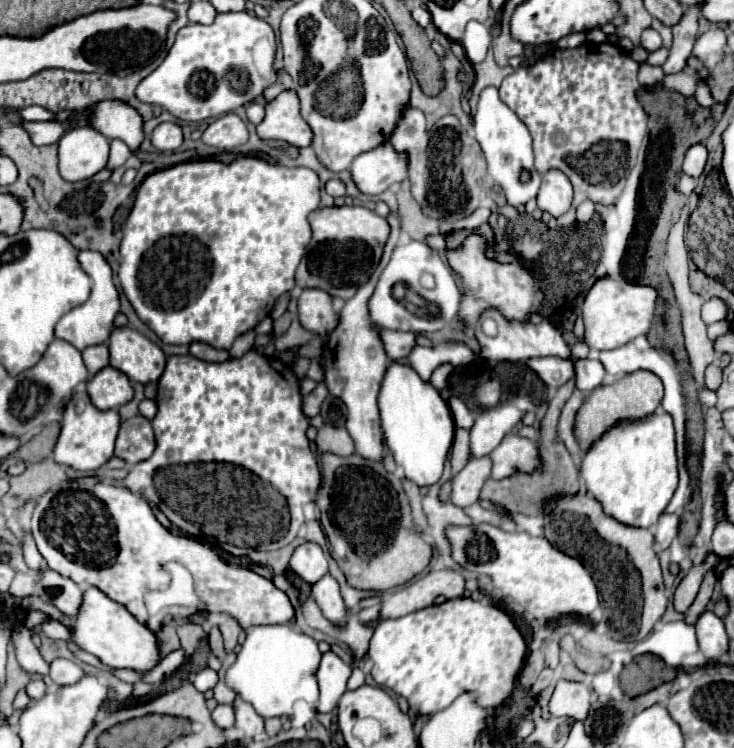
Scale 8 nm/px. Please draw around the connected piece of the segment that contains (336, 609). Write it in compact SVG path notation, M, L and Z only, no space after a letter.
M330 573L324 575L324 579L318 579L316 583L312 583L312 597L318 603L318 607L322 609L326 619L330 619L336 625L344 625L346 605L340 597L338 583L334 581L334 577Z

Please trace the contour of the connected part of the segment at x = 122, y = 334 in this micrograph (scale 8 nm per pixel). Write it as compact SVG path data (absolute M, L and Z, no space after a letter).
M116 327L108 339L108 349L110 367L128 375L130 381L158 381L164 371L166 355L162 349L130 327Z

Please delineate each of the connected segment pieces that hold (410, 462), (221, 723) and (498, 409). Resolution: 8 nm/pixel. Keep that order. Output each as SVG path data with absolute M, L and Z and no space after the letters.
M392 361L380 385L378 407L386 445L404 477L418 487L438 483L454 439L454 421L440 393L430 383L424 383L424 379L420 379L412 367Z
M218 705L212 711L212 719L220 729L230 729L234 727L234 709L232 705Z
M500 403L492 409L482 411L476 417L474 427L470 429L472 457L490 455L500 445L504 435L508 435L522 423L524 415L526 411L520 411L514 403Z

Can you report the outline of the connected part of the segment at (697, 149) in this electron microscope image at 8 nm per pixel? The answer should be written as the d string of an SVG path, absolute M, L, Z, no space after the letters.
M692 145L688 149L688 155L684 159L684 173L698 179L706 167L706 159L708 159L708 151L704 145Z

